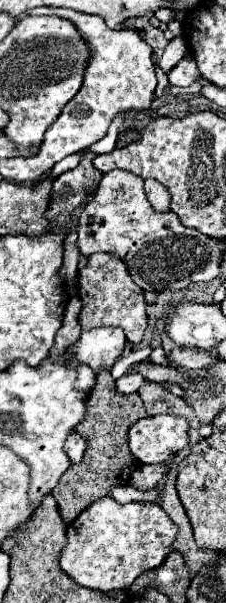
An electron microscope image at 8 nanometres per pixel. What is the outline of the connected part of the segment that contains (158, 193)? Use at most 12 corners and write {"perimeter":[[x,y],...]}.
{"perimeter":[[153,179],[145,193],[155,211],[169,211],[171,195]]}

